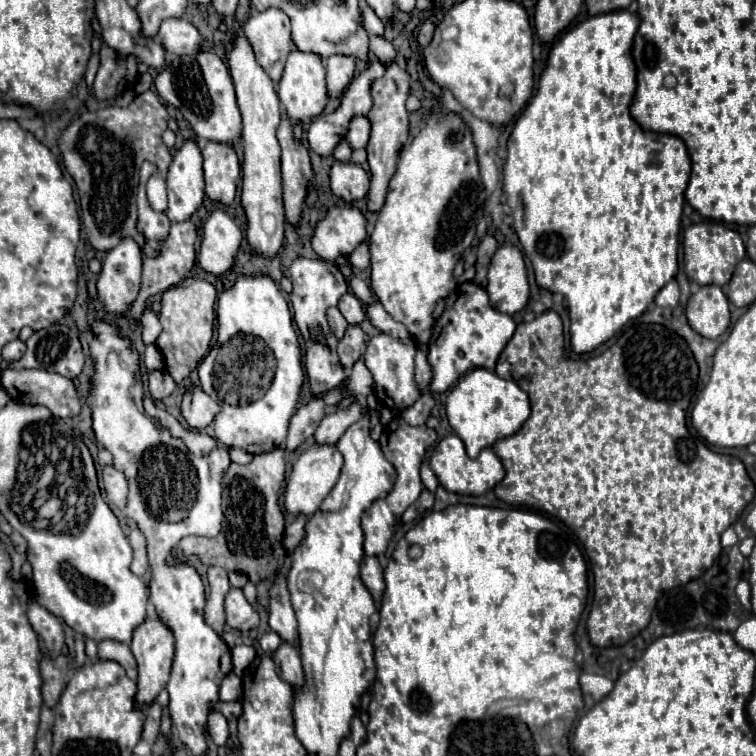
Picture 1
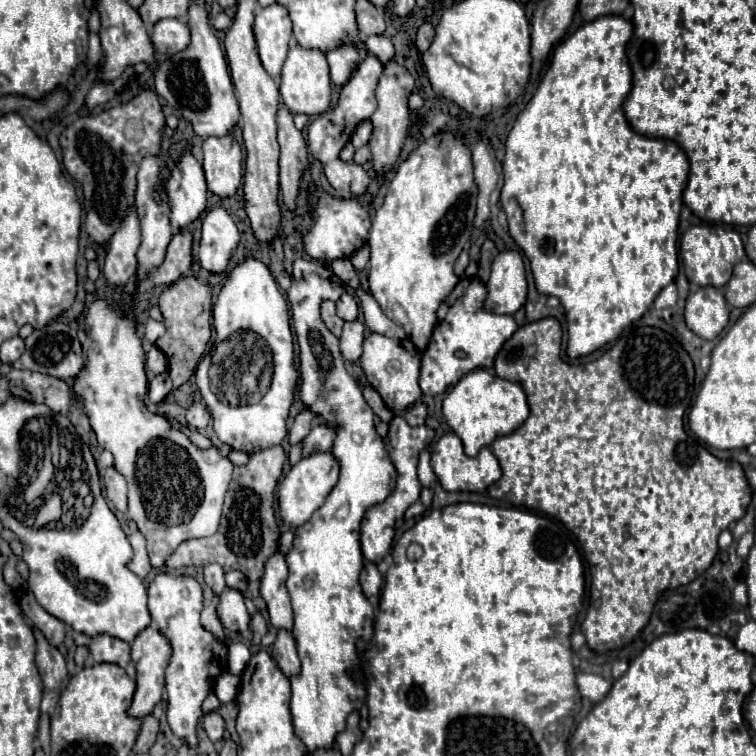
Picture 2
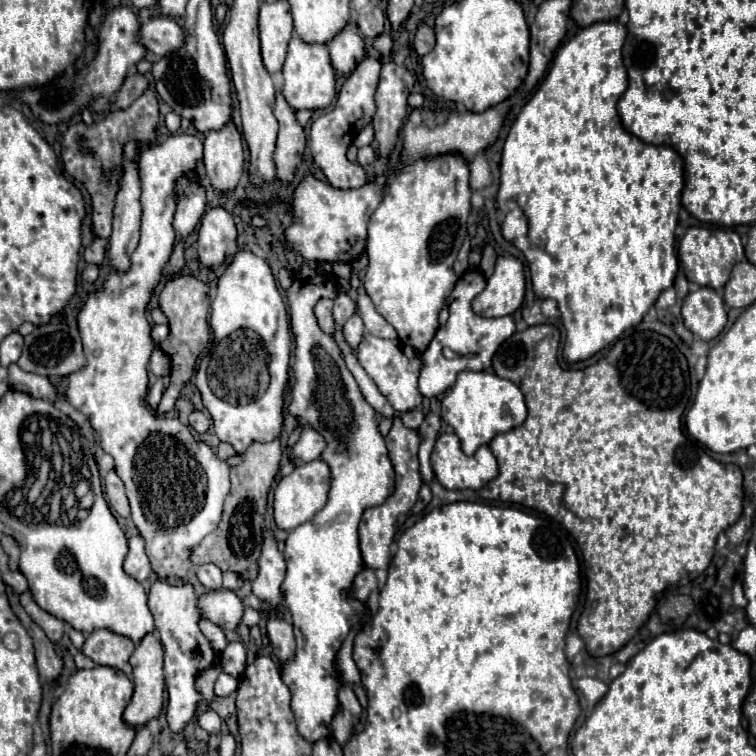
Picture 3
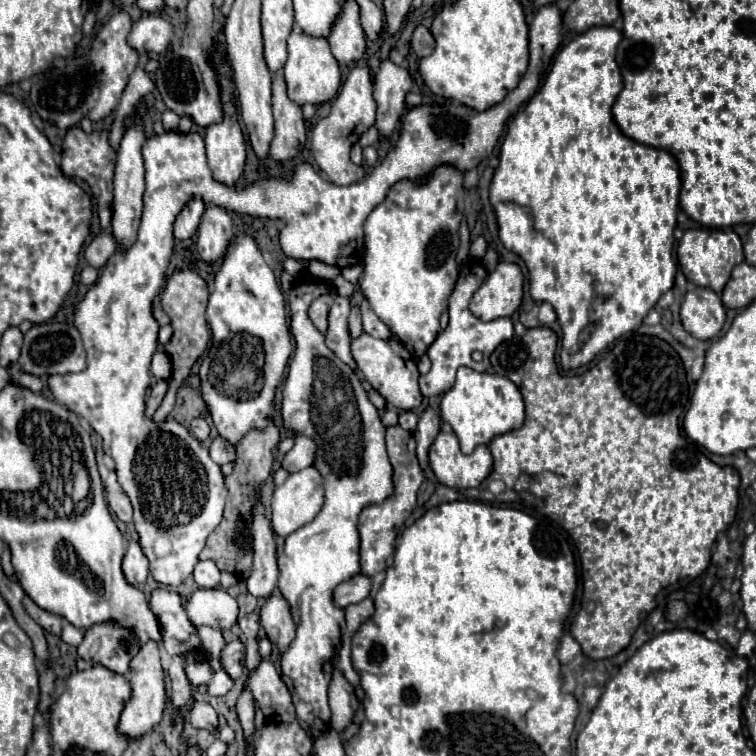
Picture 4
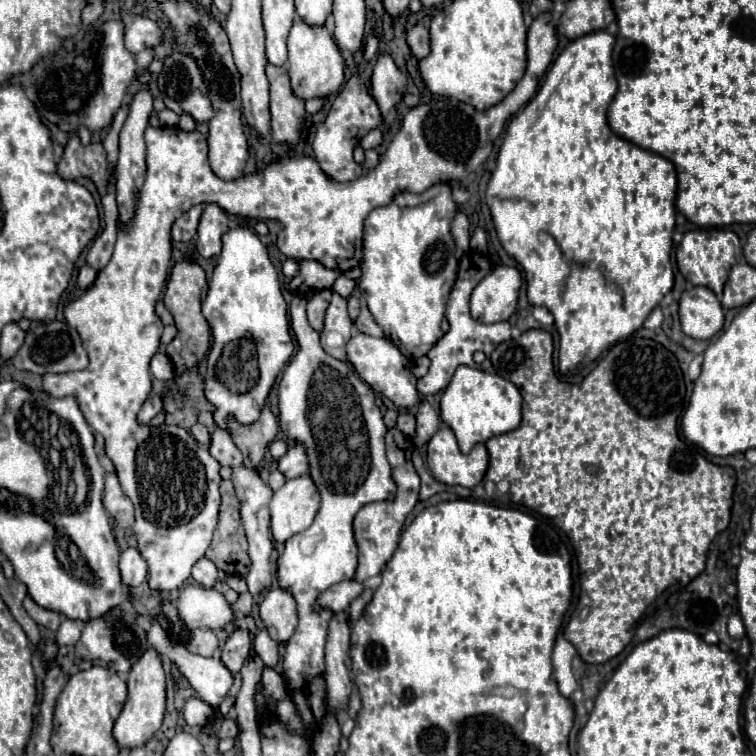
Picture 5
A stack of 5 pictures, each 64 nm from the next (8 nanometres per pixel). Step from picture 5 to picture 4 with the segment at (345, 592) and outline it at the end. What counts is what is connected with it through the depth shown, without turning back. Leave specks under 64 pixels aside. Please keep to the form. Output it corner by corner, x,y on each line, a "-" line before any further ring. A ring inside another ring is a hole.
354,576
344,584
338,584
332,592
332,600
338,608
346,608
348,604
356,604
370,594
370,578
368,576

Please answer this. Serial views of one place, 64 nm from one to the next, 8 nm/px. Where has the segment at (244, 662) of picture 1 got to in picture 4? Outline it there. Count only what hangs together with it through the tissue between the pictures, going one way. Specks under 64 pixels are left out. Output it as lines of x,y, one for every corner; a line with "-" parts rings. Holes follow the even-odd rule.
232,640
222,650
222,668
232,676
232,680
240,680
244,676
244,652
246,646
240,640

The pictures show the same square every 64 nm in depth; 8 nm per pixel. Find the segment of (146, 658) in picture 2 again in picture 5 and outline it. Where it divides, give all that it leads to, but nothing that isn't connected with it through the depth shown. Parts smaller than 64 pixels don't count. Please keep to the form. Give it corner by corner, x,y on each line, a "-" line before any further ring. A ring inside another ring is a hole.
146,650
144,656
132,666
128,674
128,698
126,704
114,722
112,736
120,750
134,750
138,746
144,746
154,732
162,726
164,718
164,706
166,706
166,676
160,662
158,652

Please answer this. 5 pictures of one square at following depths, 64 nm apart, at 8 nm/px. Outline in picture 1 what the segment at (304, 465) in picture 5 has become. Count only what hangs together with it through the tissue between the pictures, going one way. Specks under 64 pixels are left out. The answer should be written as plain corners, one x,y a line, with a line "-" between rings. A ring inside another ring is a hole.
354,402
348,408
336,408
334,412
326,414
314,432
314,442
316,444
336,444
338,438
346,432
346,428
364,414
364,408
366,406
362,402

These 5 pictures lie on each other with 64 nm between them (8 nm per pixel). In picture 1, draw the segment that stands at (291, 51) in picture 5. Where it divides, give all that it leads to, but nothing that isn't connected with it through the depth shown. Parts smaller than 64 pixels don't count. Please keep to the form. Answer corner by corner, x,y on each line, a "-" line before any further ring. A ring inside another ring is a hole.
292,50
286,66
284,66
284,74
278,82
278,96
280,102
286,108
286,114
290,116
290,120
302,120
308,122
316,116
320,116
326,108
328,102
328,90
326,90
326,68
322,66
322,58
312,54
312,52
300,52
300,50

